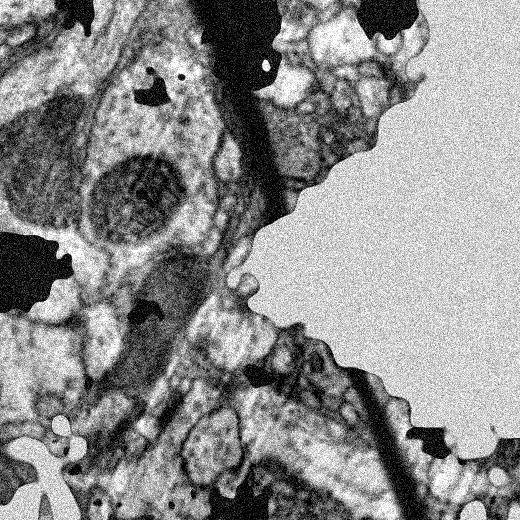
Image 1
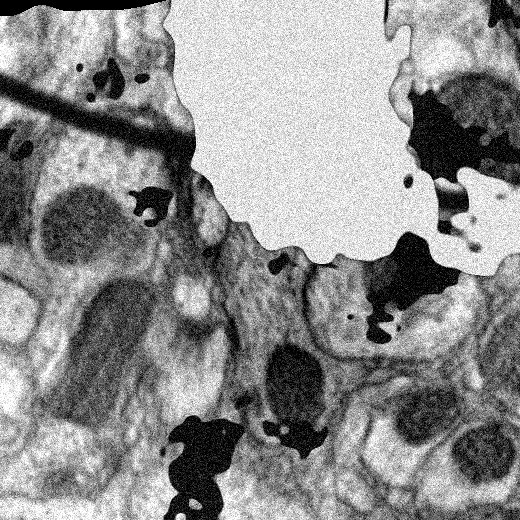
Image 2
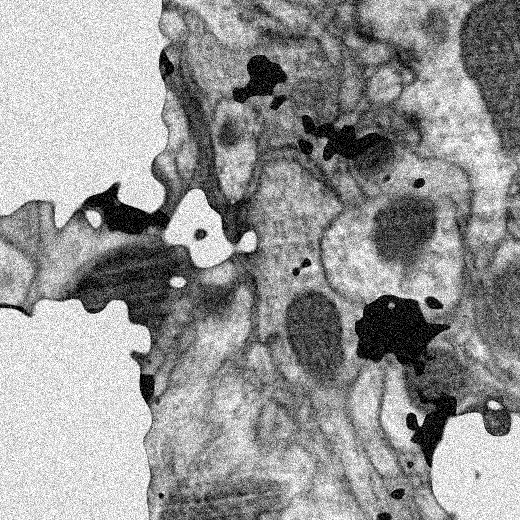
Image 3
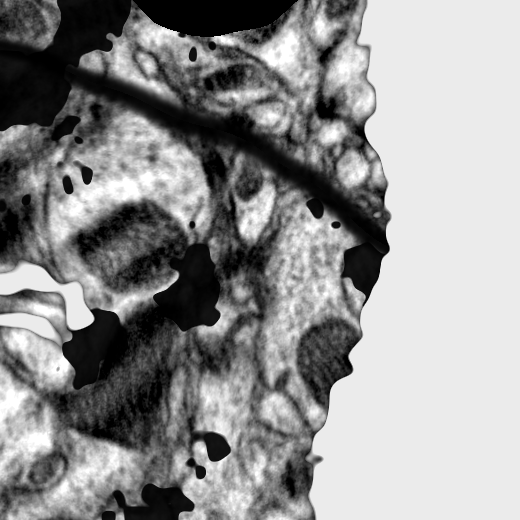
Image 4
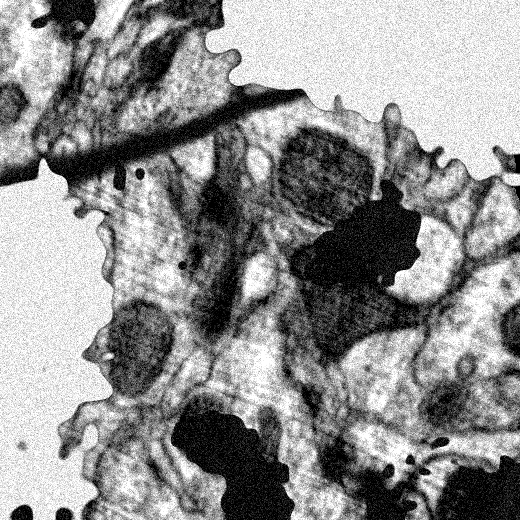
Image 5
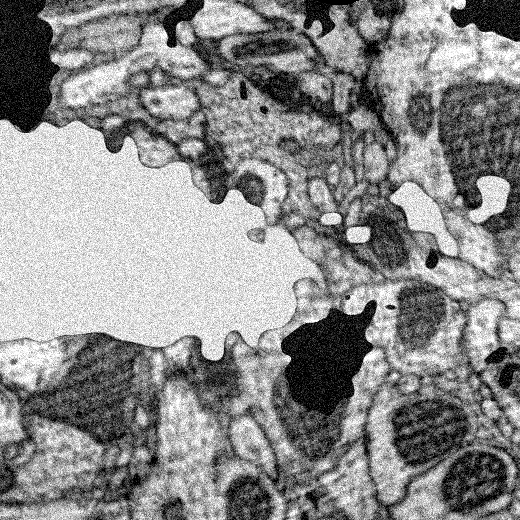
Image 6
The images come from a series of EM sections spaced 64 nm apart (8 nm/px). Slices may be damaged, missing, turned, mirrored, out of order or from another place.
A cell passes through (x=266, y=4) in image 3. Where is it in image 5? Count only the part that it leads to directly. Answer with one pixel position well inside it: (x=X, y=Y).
(x=118, y=70)

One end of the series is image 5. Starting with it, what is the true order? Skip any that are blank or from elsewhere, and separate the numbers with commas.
5, 6, 4, 3, 2, 1

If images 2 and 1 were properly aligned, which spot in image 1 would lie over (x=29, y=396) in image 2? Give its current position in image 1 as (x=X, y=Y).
(x=74, y=372)

